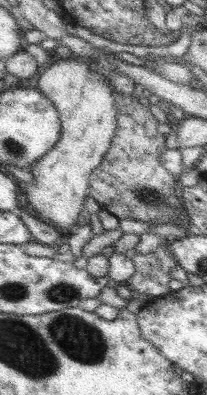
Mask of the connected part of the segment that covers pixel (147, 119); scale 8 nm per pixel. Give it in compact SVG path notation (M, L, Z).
M112 91L112 98L117 111L115 134L103 162L91 173L88 196L120 221L185 224L186 208L179 195L179 182L162 167L161 157L167 146L166 136L158 132L158 120L134 96Z

